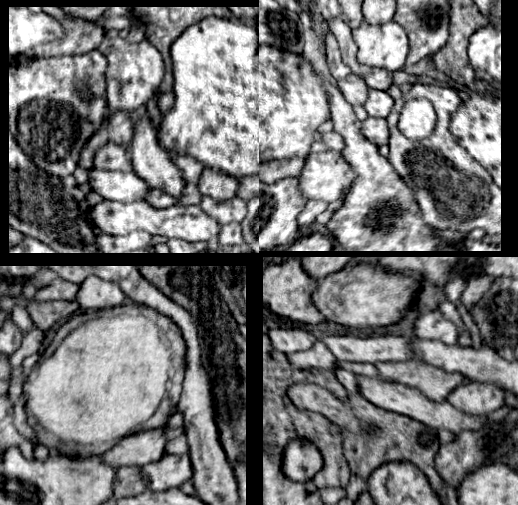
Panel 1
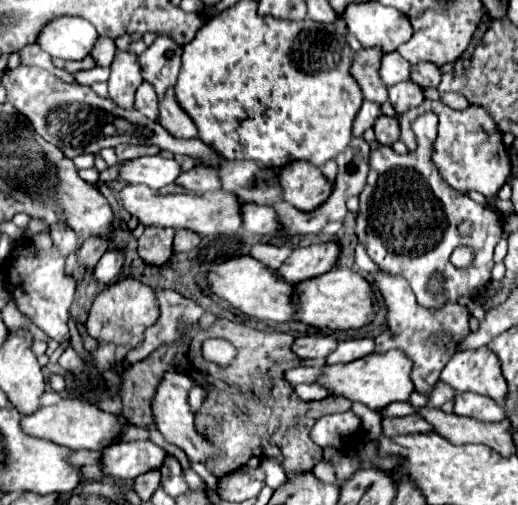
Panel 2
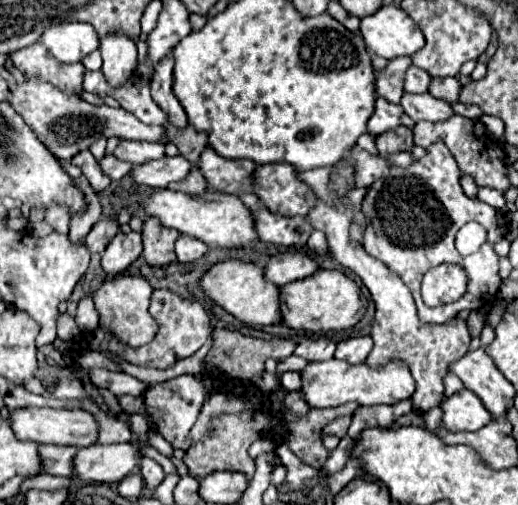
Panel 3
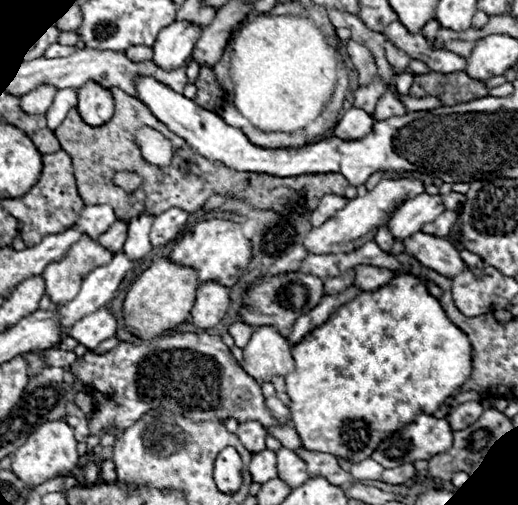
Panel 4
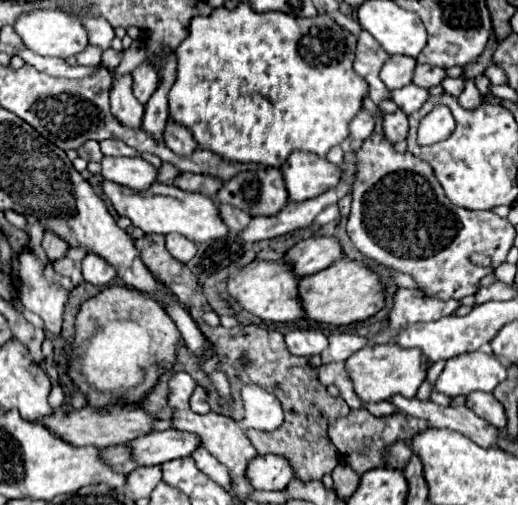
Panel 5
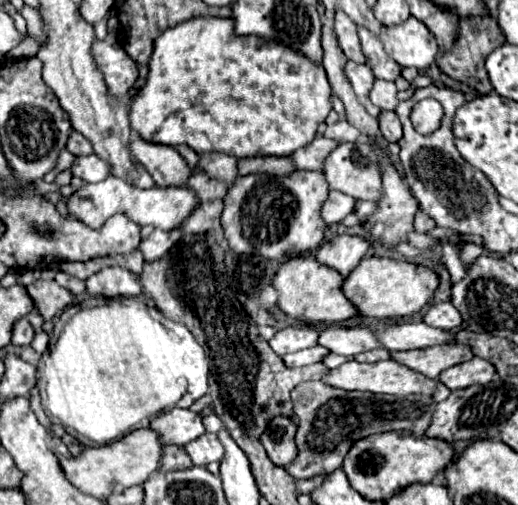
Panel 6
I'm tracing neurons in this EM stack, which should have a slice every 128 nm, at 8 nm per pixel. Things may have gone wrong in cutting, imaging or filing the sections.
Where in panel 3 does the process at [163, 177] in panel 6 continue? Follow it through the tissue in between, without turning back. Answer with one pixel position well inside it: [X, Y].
[119, 52]

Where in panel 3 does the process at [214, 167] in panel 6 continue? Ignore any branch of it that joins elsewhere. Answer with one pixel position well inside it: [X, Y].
[162, 83]

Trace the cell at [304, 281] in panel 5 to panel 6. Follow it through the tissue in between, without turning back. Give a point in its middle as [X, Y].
[385, 289]

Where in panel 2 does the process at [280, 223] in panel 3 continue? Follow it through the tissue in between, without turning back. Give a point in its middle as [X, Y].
[260, 220]

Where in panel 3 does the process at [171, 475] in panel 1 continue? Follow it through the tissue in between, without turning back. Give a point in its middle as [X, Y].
[106, 464]

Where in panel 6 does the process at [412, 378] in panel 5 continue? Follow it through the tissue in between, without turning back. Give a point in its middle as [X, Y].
[431, 361]

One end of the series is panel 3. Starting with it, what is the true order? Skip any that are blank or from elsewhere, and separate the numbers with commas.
3, 2, 5, 4, 1, 6

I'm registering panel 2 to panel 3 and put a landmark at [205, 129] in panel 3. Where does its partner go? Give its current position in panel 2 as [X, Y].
[209, 129]

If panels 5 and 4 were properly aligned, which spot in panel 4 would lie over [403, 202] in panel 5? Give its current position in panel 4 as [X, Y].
[193, 386]

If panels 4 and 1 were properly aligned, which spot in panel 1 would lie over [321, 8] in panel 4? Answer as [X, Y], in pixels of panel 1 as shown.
[27, 401]

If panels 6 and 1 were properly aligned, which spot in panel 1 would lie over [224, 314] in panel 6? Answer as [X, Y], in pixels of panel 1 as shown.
[217, 309]

